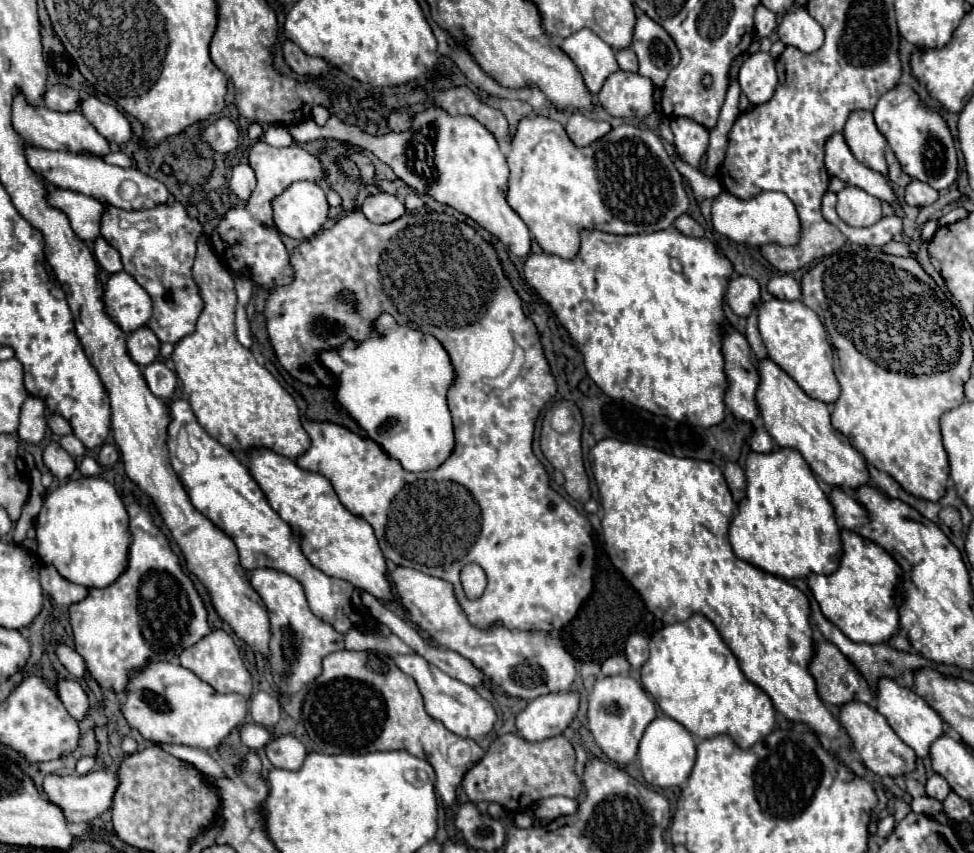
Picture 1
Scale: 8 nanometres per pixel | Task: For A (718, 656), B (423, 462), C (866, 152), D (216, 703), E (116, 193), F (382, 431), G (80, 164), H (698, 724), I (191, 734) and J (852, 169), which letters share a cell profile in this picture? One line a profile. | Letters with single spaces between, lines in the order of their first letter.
A H
B F
C
D I
E G
J

